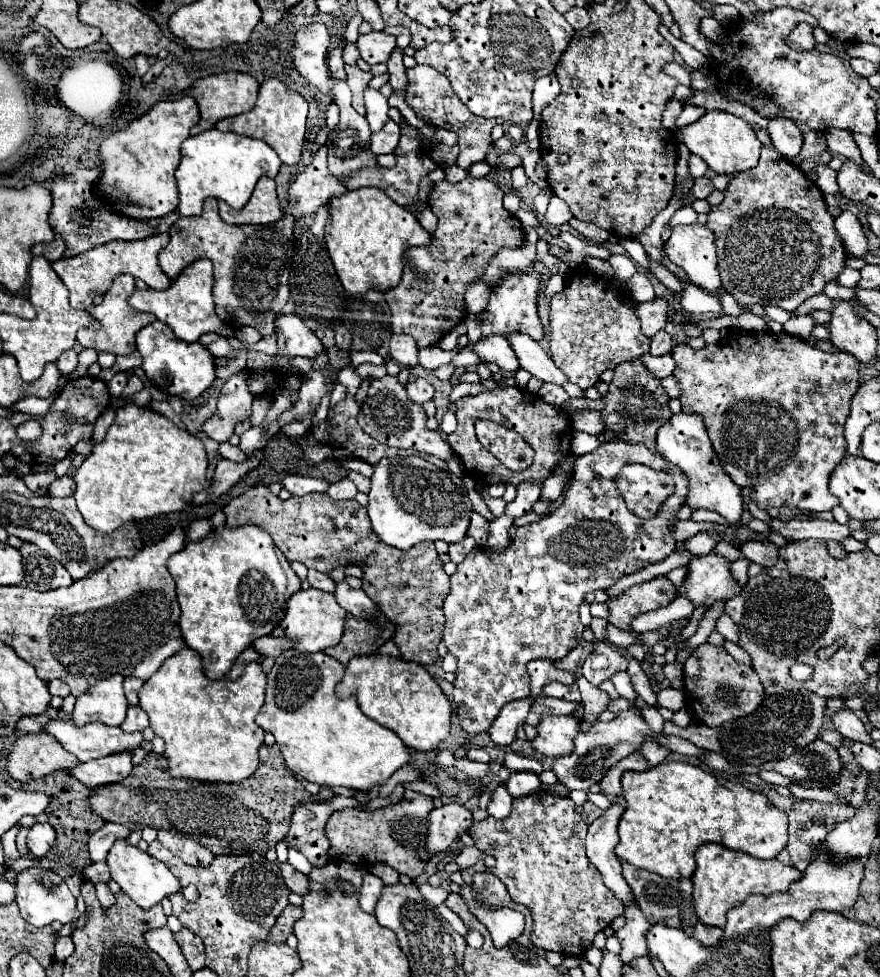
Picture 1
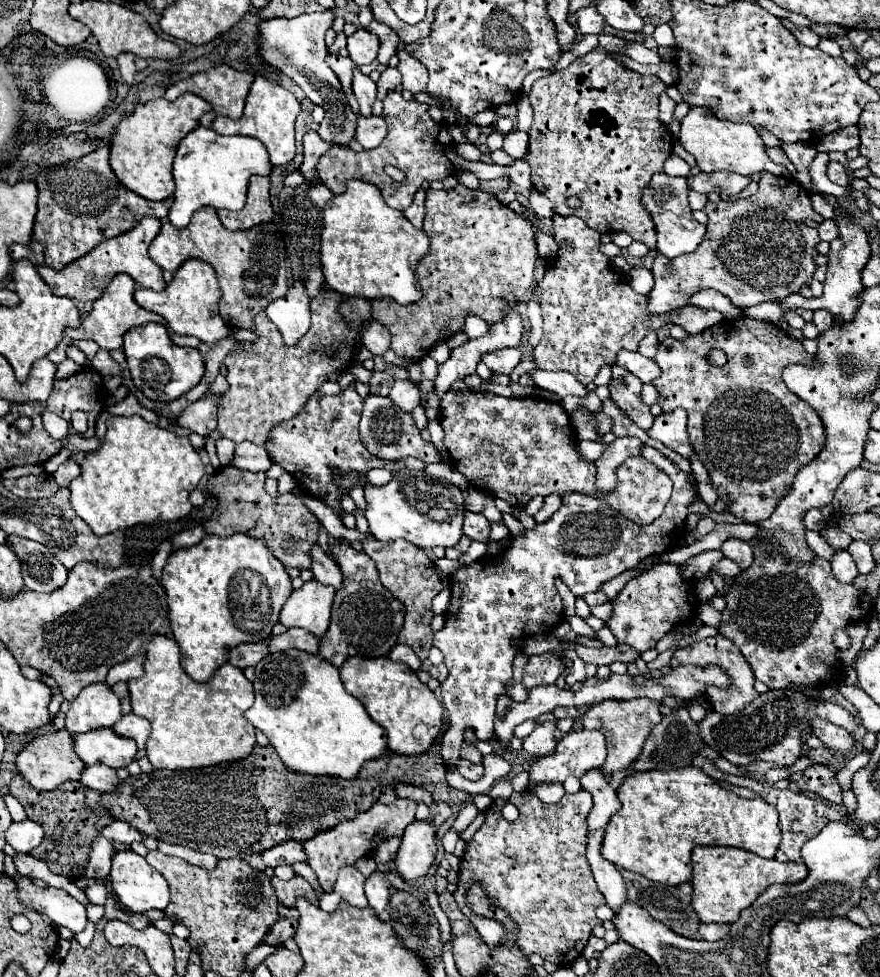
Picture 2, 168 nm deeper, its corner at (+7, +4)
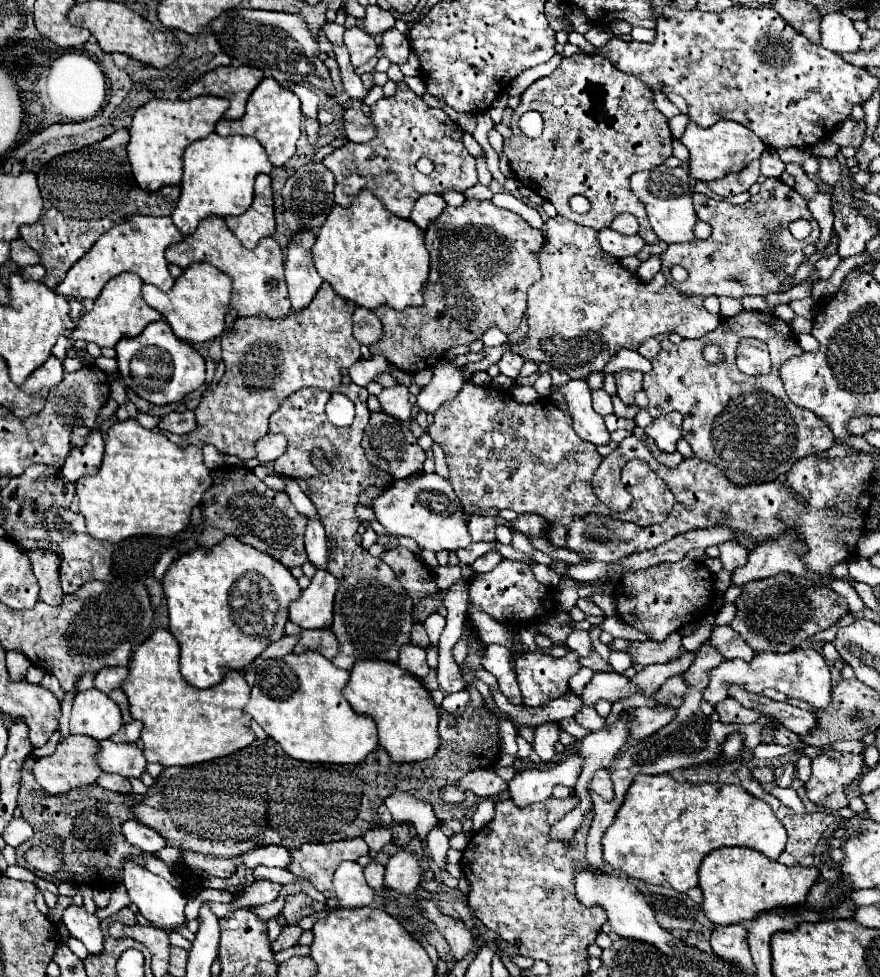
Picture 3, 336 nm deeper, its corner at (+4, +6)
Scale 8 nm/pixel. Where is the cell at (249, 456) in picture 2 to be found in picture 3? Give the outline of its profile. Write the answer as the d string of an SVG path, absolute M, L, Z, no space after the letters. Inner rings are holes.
M266 435L264 439L260 439L256 443L256 453L258 453L258 461L266 463L266 461L274 461L278 459L282 453L286 453L286 437L284 435Z

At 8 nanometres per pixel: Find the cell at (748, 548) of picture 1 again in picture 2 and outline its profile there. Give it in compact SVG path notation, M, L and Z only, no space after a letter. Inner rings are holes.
M727 539L721 545L721 551L725 557L737 561L741 565L741 569L747 569L753 563L753 549L741 539Z

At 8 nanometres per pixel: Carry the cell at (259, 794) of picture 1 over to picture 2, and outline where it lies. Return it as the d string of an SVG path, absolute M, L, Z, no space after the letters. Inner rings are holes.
M435 743L427 753L417 755L417 757L407 757L407 755L395 755L395 753L385 753L379 759L367 761L359 775L351 781L347 779L337 779L337 777L301 777L291 771L281 763L277 751L267 745L255 745L251 757L245 761L235 761L235 763L225 763L217 767L205 767L197 771L153 771L151 775L141 773L137 779L135 775L129 775L123 783L117 785L115 791L111 793L101 793L101 805L109 811L113 819L127 821L131 827L137 831L151 835L159 841L173 843L173 845L185 845L189 849L201 851L201 853L211 853L219 859L223 857L247 857L253 853L263 853L269 847L285 841L285 839L297 839L297 841L307 841L311 839L317 831L335 827L337 823L351 819L353 815L367 811L371 807L371 791L377 785L395 785L397 781L411 783L417 787L427 789L435 801L445 801L445 803L467 803L469 795L463 791L457 791L447 785L445 781L445 763L441 759L441 745Z

